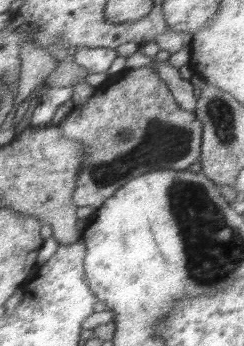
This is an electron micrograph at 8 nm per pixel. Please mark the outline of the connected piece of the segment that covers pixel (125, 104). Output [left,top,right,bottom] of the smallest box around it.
[58,67,204,209]

